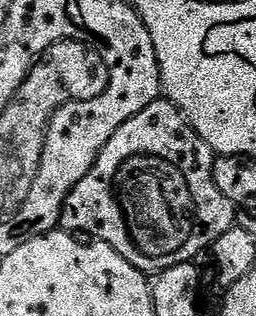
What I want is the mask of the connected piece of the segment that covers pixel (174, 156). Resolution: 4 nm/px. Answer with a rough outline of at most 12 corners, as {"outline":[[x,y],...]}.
{"outline":[[171,100],[112,134],[61,231],[147,274],[236,224]]}

